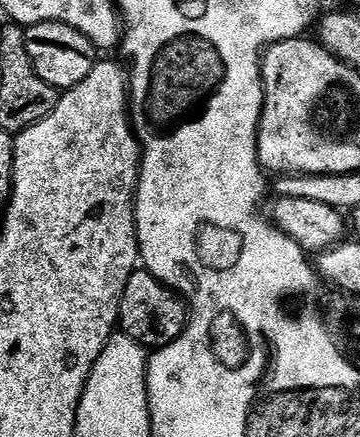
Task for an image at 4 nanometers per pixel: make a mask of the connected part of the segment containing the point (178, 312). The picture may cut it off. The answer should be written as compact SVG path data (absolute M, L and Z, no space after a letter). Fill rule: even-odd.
M137 269L129 277L129 281L125 285L125 293L119 302L118 326L121 328L122 334L129 336L133 341L143 344L148 349L158 349L177 341L177 337L183 335L188 318L187 300L175 291L169 290L161 281L157 281L157 277L150 275L146 269Z

